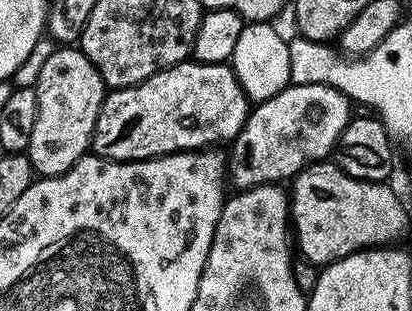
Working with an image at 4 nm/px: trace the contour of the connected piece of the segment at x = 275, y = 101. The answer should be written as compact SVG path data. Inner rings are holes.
M321 84L289 85L277 96L252 105L246 124L229 146L230 185L242 192L254 186L283 184L312 162L328 159L353 117L351 109L353 104L347 95Z

